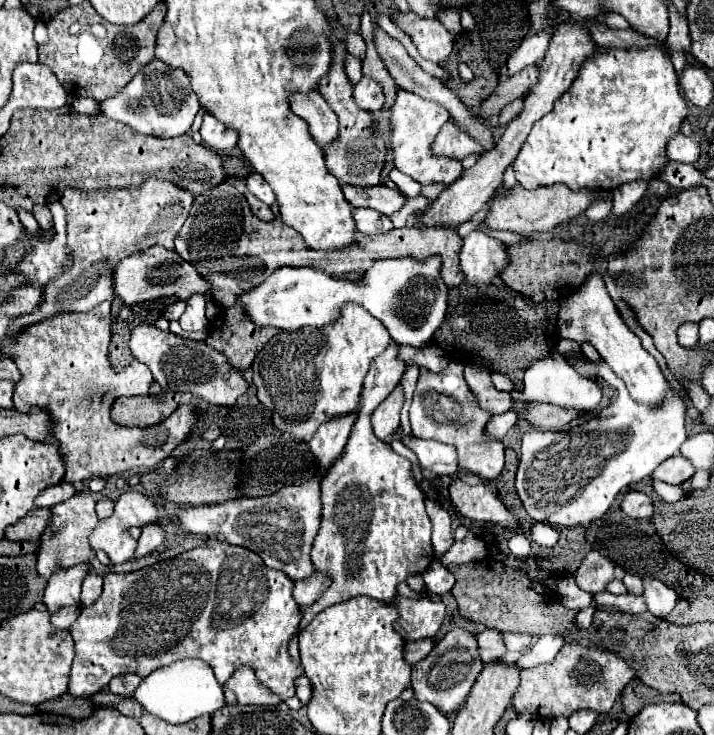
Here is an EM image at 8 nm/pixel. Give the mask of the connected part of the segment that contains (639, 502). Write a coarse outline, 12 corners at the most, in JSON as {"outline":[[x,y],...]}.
{"outline":[[624,494],[620,508],[630,518],[652,518],[650,496]]}

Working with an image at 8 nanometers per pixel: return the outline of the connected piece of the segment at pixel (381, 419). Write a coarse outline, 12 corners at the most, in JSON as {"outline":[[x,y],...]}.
{"outline":[[404,390],[374,410],[372,428],[386,440],[400,428]]}

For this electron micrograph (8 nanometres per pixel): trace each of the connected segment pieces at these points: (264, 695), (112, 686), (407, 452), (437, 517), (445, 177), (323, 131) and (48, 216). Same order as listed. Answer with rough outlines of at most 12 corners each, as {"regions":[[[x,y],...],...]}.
{"regions":[[[236,670],[224,688],[238,704],[278,704],[254,670]],[[134,674],[116,676],[110,680],[112,694],[130,696],[140,684]],[[401,441],[390,445],[397,454],[419,465],[416,455]],[[426,498],[434,554],[444,554],[454,538],[450,514]],[[408,90],[391,108],[390,148],[420,184],[452,184],[462,164],[430,152],[448,112]],[[320,92],[294,94],[292,112],[320,148],[338,138],[338,118]],[[46,206],[34,208],[42,230],[52,230],[52,212]]]}

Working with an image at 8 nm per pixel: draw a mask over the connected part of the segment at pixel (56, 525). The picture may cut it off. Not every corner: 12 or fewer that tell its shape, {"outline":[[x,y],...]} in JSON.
{"outline":[[74,494],[52,508],[38,574],[102,566],[88,542],[98,524],[94,498]]}

